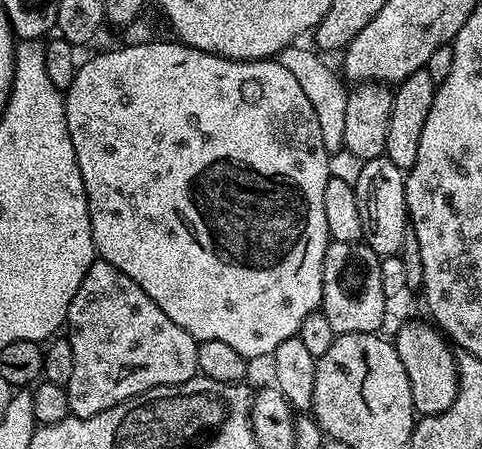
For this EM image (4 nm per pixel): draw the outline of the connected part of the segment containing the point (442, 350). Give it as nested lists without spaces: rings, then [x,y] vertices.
[[[408,322],[397,332],[396,338],[394,337],[398,360],[402,360],[406,376],[410,376],[414,408],[420,416],[446,412],[446,408],[454,404],[456,393],[460,391],[460,377],[456,374],[456,356],[453,347],[435,325],[425,322]]]

